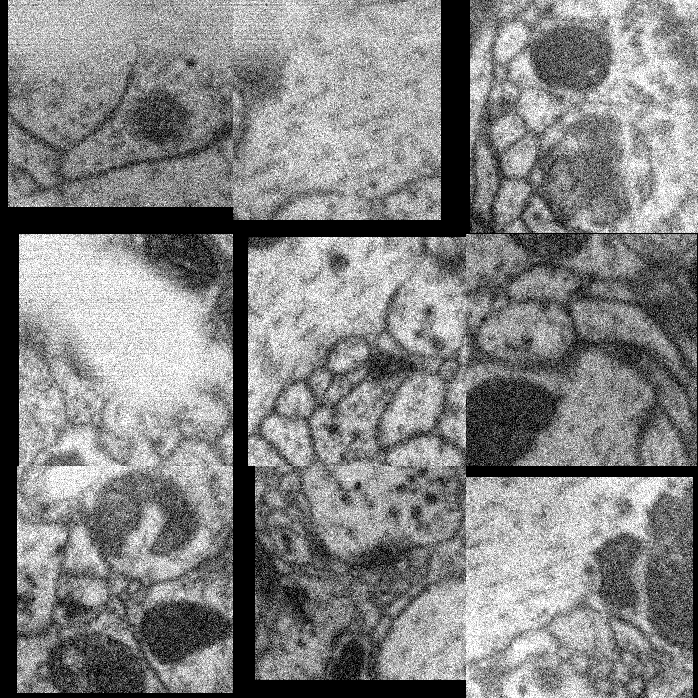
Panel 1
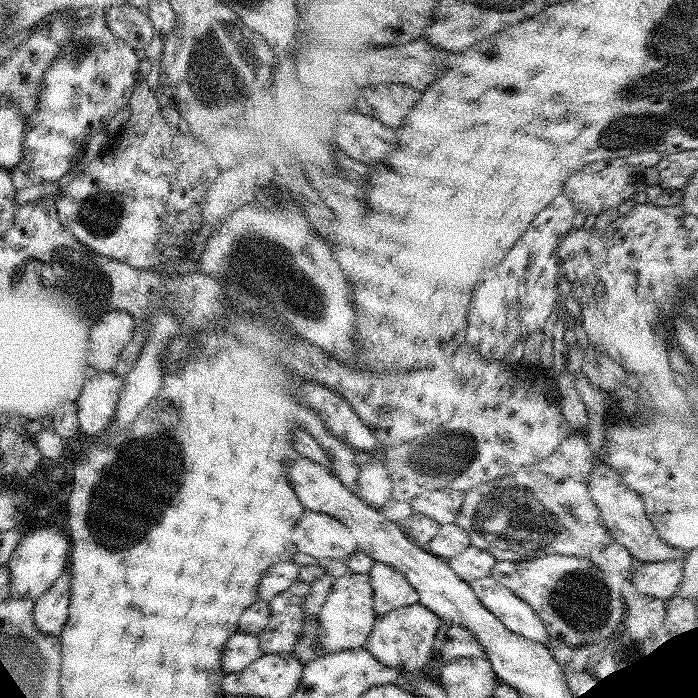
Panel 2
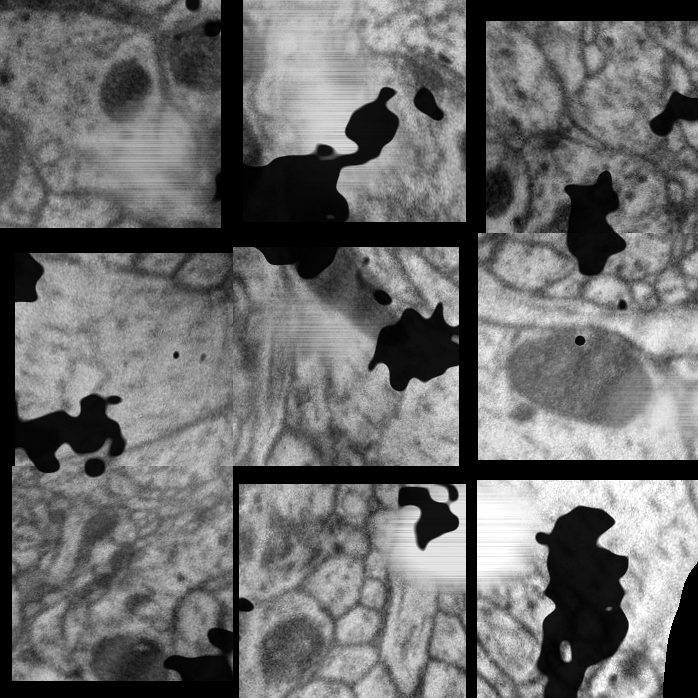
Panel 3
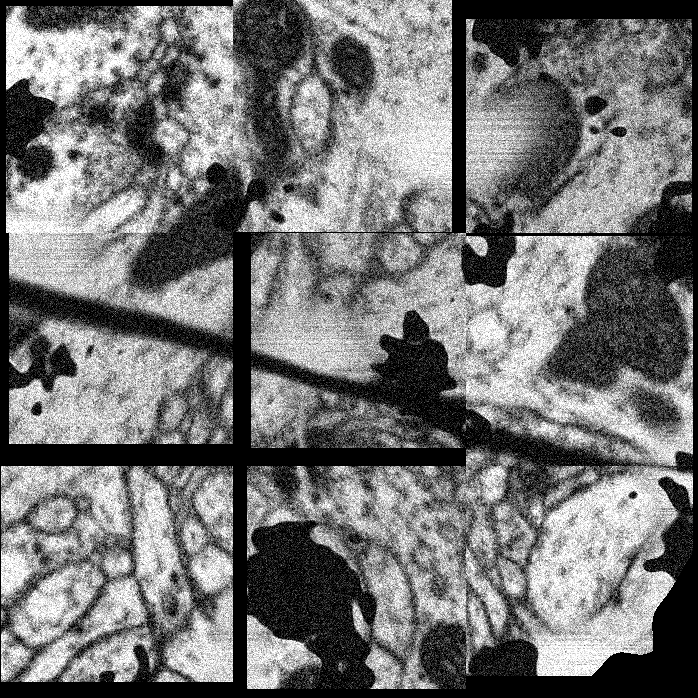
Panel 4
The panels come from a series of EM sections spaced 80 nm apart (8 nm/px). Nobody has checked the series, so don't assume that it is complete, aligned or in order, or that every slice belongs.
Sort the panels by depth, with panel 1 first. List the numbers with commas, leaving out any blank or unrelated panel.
1, 2, 3, 4

